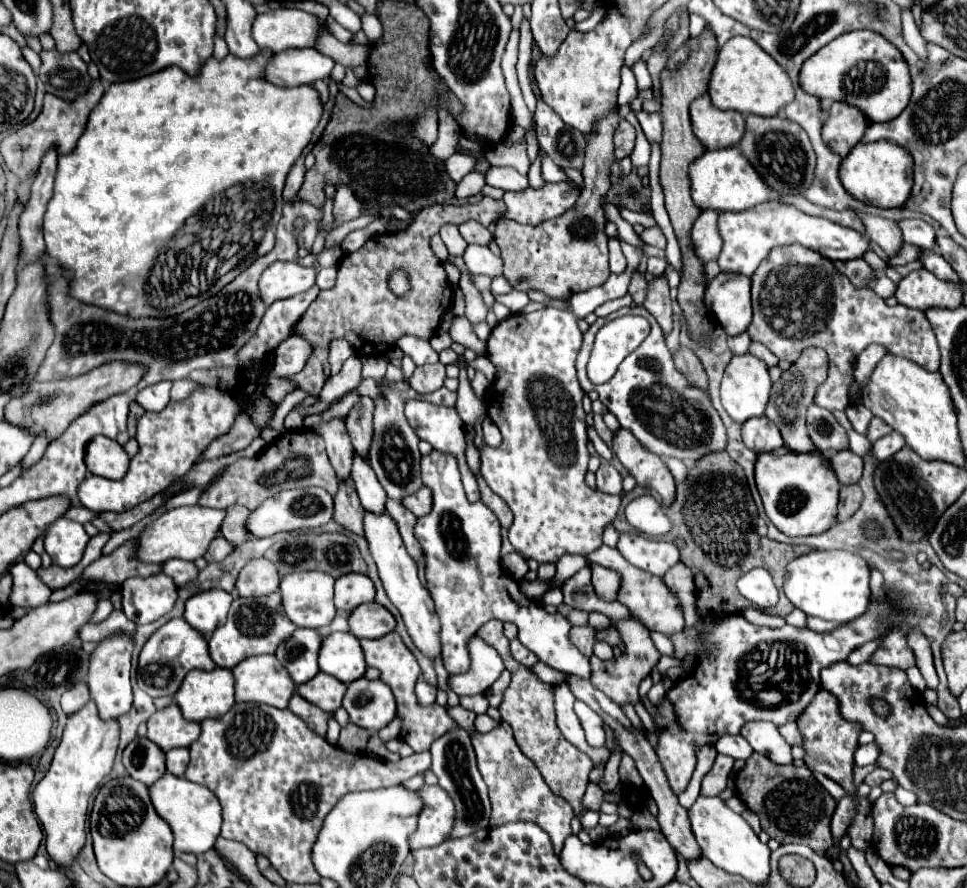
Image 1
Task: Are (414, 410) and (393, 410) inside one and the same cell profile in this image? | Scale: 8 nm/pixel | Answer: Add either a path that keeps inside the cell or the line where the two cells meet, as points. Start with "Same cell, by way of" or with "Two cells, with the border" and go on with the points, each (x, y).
Two cells, with the border (413, 399), (405, 401), (404, 414), (407, 418), (407, 421), (409, 422), (409, 425), (414, 429), (414, 432), (417, 433), (420, 440)

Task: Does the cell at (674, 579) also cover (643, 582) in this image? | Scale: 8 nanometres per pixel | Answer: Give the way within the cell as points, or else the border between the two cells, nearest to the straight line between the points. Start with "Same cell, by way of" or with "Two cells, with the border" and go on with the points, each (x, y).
Two cells, with the border (662, 576), (667, 587), (671, 589), (671, 593), (683, 605), (685, 627)

